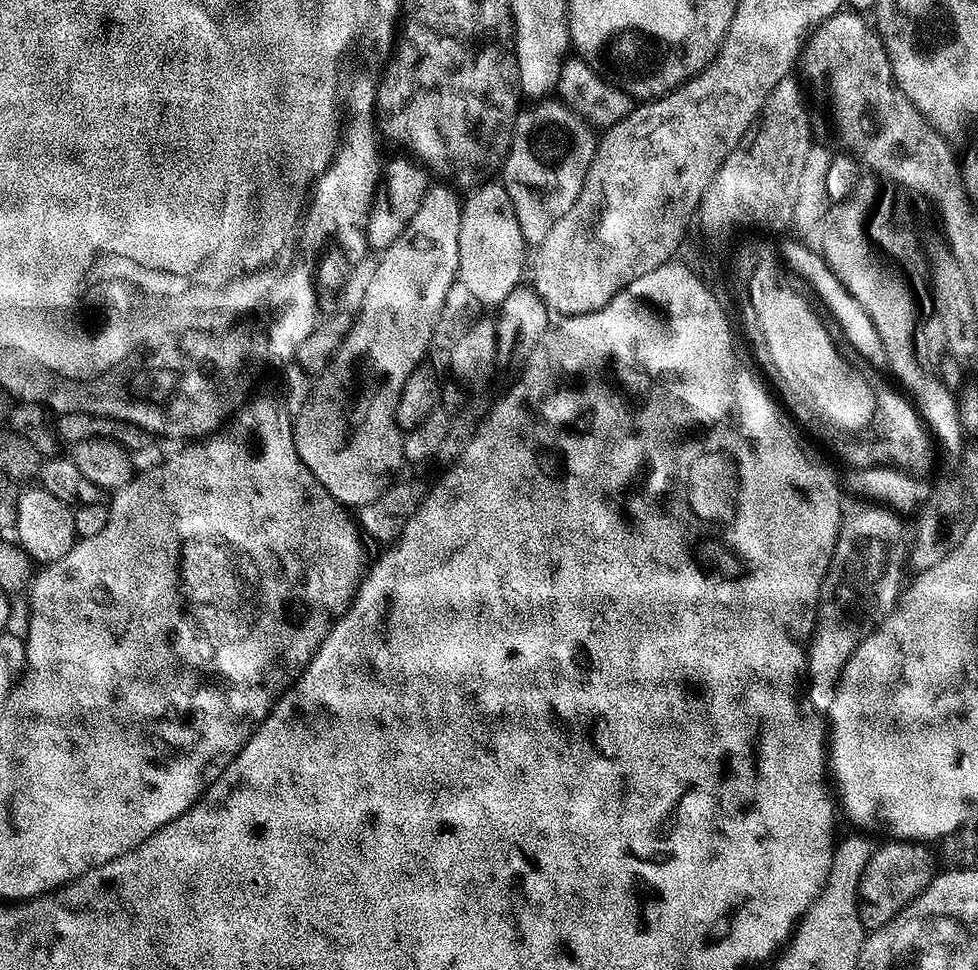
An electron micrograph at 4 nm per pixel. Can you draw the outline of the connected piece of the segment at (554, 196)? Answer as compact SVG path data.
M536 98L529 104L516 114L512 141L498 176L506 194L510 194L510 202L514 202L525 245L535 246L578 202L586 170L594 162L598 132L581 112L559 98Z

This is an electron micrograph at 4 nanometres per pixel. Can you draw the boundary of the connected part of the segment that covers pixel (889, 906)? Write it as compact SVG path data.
M893 839L892 844L884 844L875 849L866 862L866 870L860 879L860 921L866 930L886 926L906 905L913 900L932 881L934 869L938 864L927 843L914 840Z

